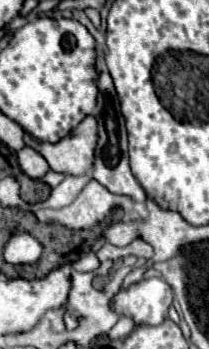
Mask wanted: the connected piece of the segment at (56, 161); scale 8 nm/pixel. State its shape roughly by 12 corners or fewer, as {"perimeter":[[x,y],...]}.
{"perimeter":[[87,116],[63,140],[25,134],[51,170],[81,176],[93,166],[97,122]]}

